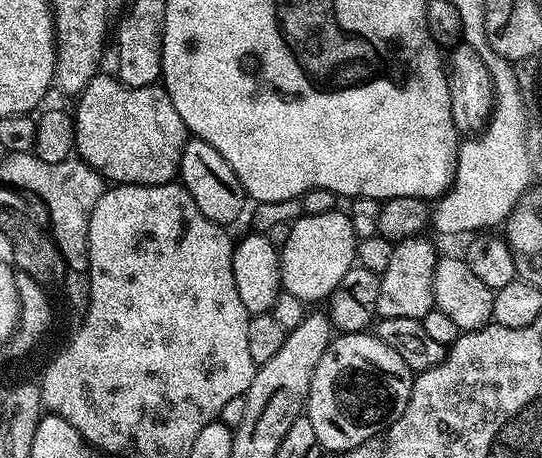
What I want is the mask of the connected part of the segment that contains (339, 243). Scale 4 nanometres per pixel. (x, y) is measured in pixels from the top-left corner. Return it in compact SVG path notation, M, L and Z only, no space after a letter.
M345 211L301 215L290 224L288 242L280 249L282 286L288 294L307 302L325 301L340 286L344 274L356 264L356 237Z

